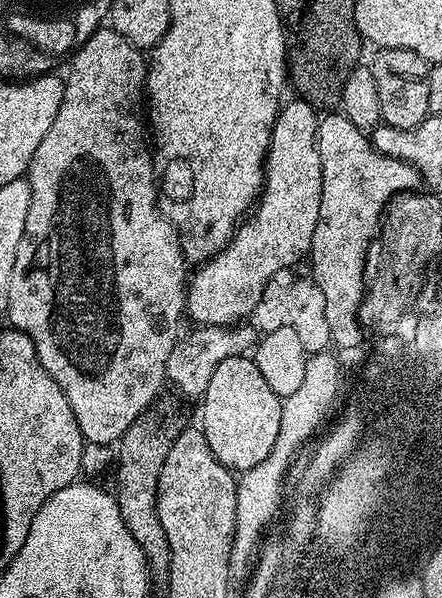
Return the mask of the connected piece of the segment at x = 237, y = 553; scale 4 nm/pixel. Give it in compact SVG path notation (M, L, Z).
M313 352L309 356L306 375L302 378L298 391L294 391L294 395L283 398L278 439L270 455L266 455L266 459L262 459L258 467L250 467L246 472L239 474L236 483L236 530L232 536L232 554L228 560L229 570L233 574L244 575L249 572L261 546L262 538L269 528L267 525L275 519L276 512L280 509L280 501L282 502L284 497L284 477L297 456L296 448L306 444L313 436L312 441L321 432L320 424L327 419L328 412L336 401L340 369L336 363L337 354L332 353Z

